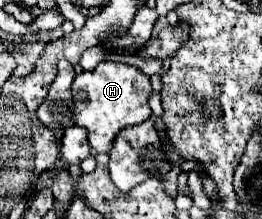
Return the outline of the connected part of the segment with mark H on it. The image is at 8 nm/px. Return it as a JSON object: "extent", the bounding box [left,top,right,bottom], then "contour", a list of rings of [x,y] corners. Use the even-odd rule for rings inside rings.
{"extent":[72,62,152,152],"contour":[[[102,62],[92,72],[82,72],[72,84],[74,98],[74,122],[88,130],[88,144],[94,152],[110,152],[112,140],[124,126],[142,124],[152,116],[148,98],[152,94],[150,76],[138,68],[116,62]]]}

